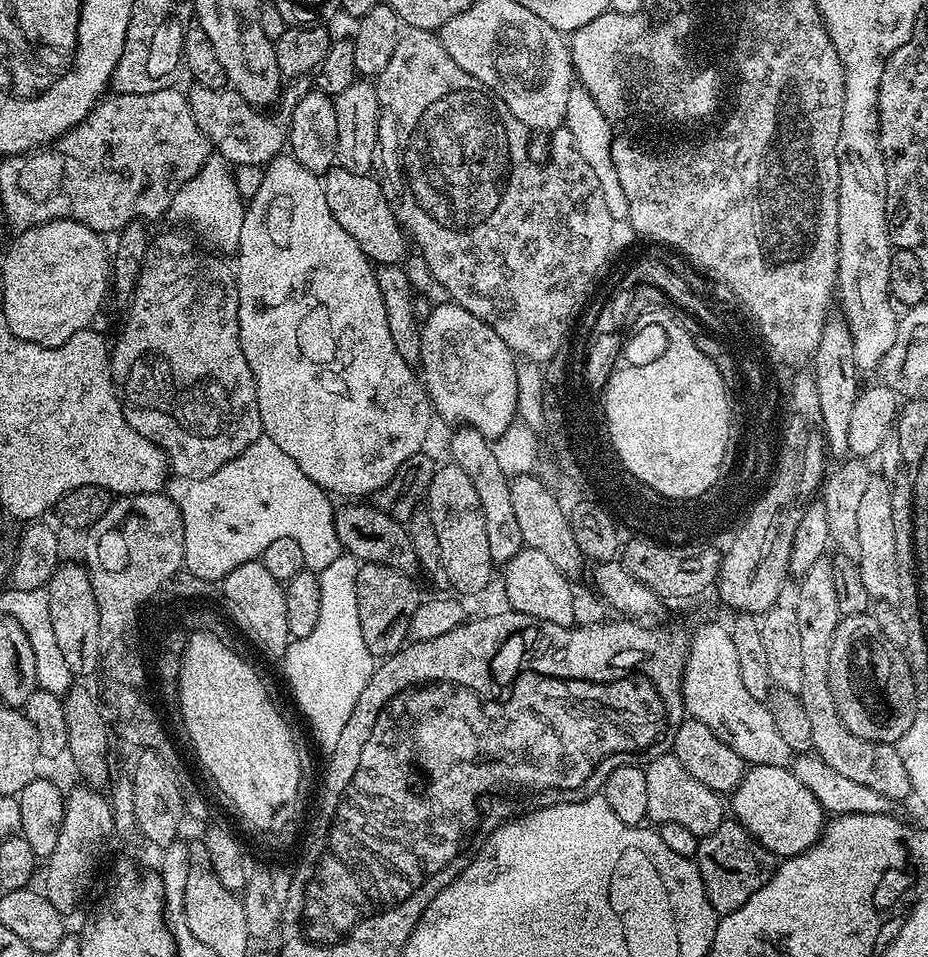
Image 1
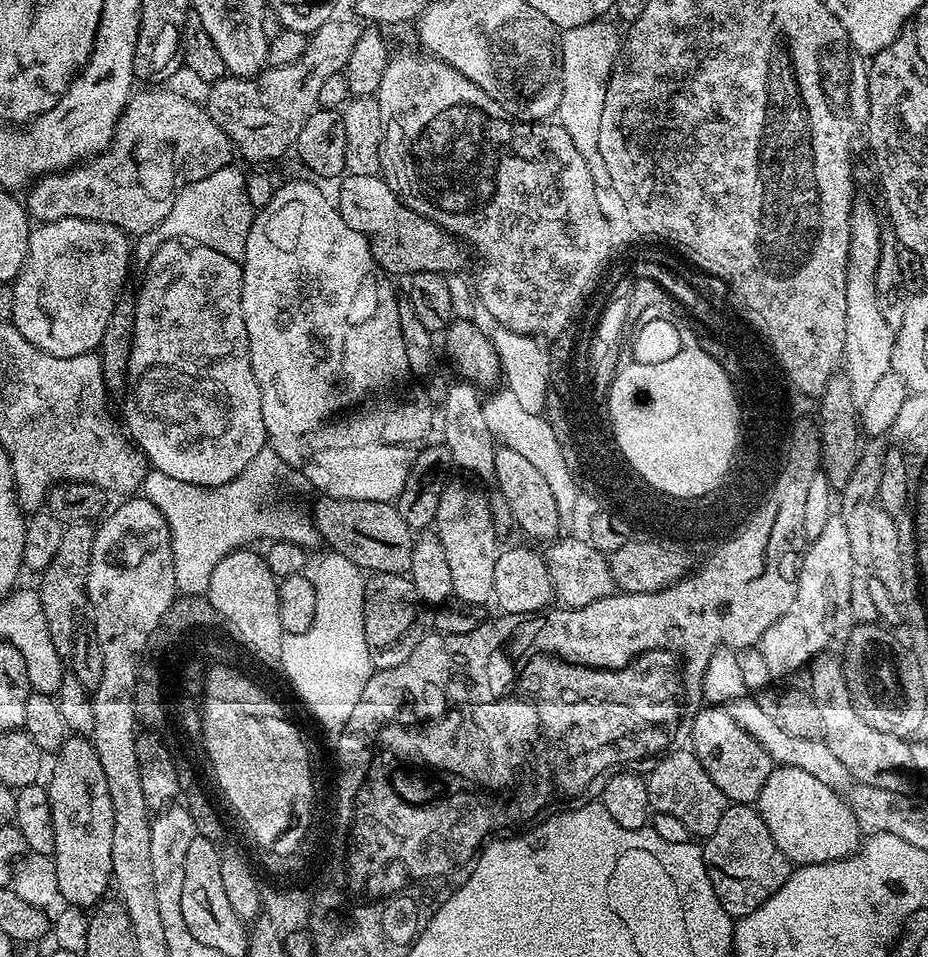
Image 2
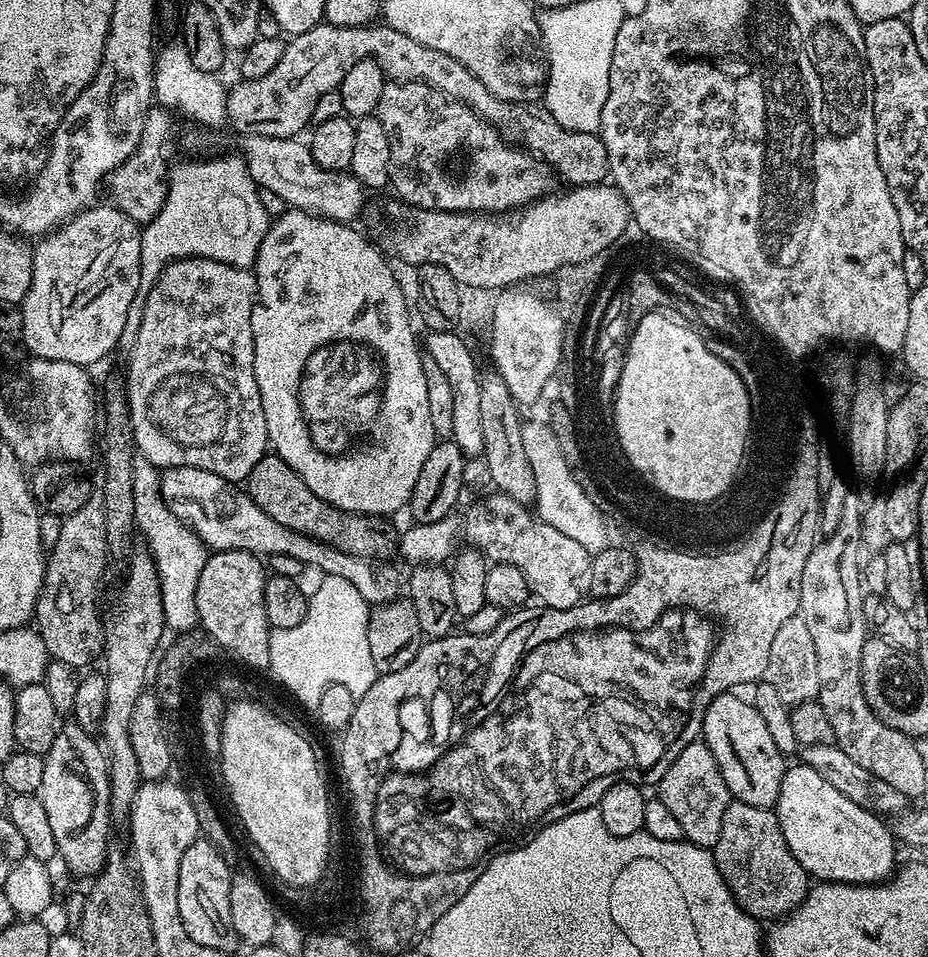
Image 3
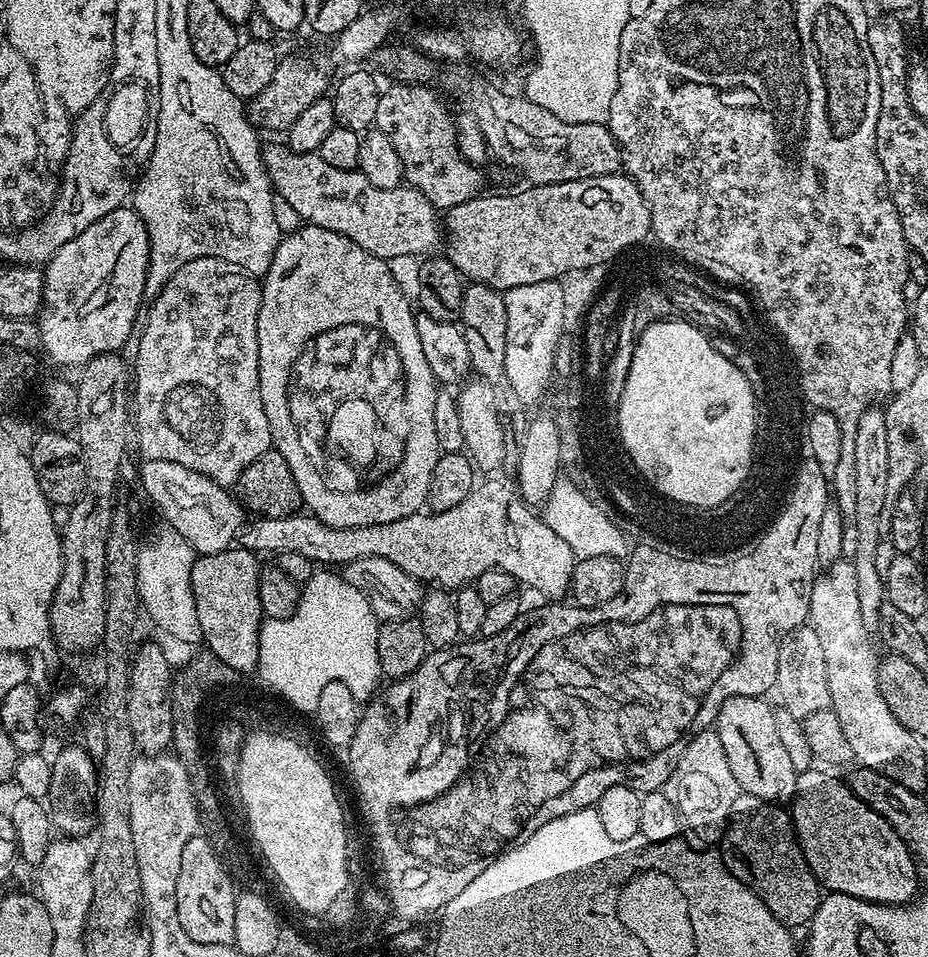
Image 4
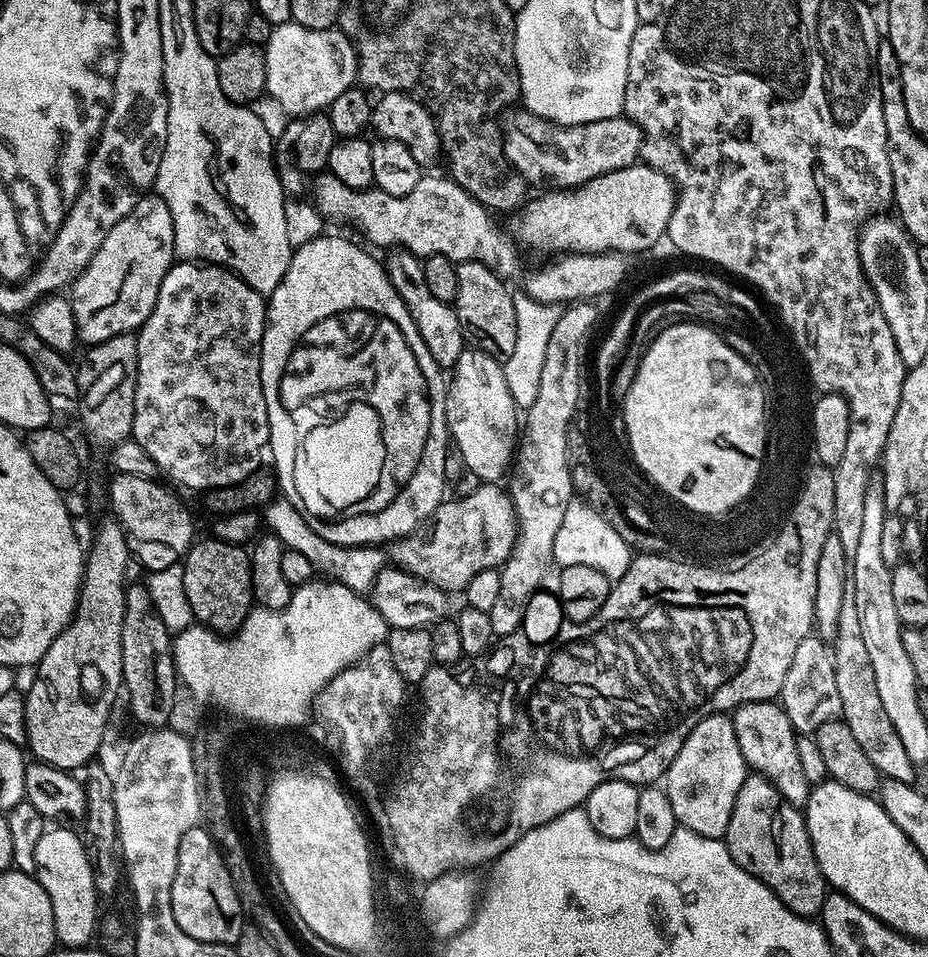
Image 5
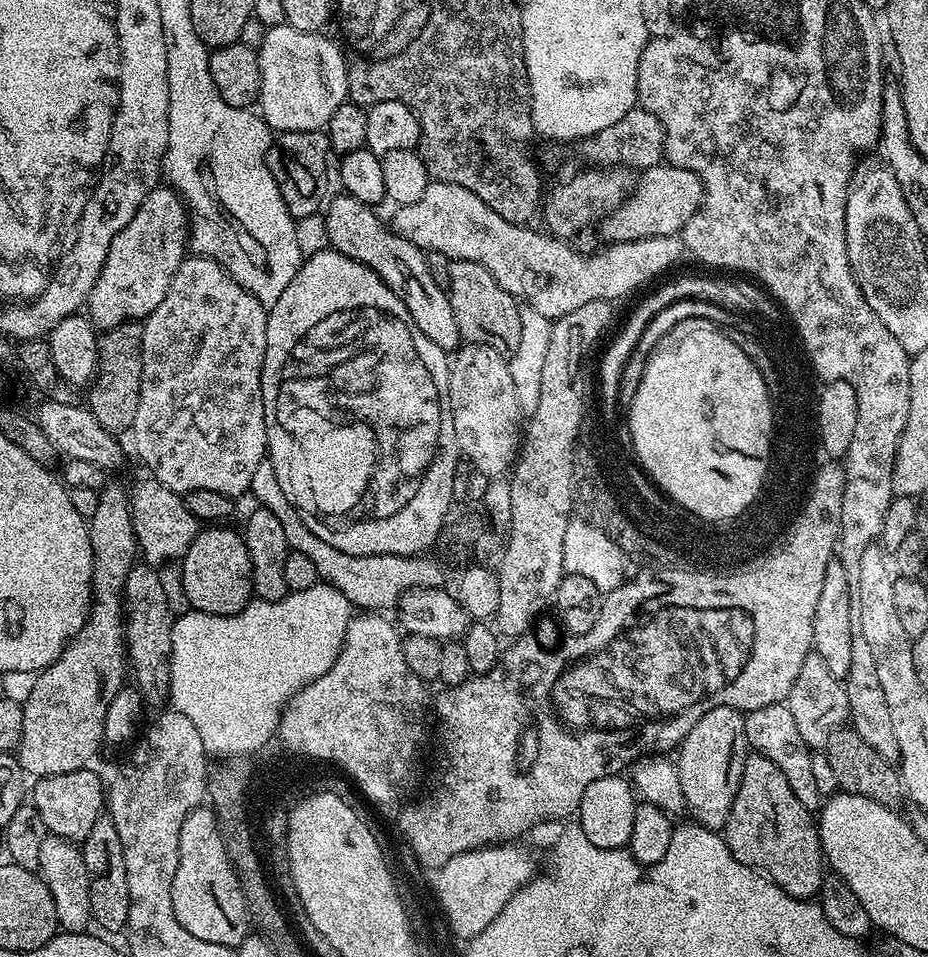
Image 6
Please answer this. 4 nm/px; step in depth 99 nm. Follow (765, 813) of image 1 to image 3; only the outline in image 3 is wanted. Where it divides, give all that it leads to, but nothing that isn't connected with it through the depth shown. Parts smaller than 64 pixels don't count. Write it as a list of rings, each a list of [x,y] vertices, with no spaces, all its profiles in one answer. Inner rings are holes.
[[[796,762],[793,768],[792,765],[785,767],[782,790],[778,790],[774,811],[778,818],[778,826],[782,826],[782,838],[786,838],[786,846],[790,846],[790,854],[794,854],[794,858],[798,858],[802,870],[806,870],[813,881],[834,884],[878,884],[889,879],[897,867],[896,846],[898,847],[898,844],[894,839],[893,829],[888,824],[887,826],[884,825],[880,821],[883,819],[877,813],[867,812],[862,806],[857,806],[855,802],[850,802],[850,798],[846,798],[846,794],[838,794],[838,790],[834,790],[834,786],[830,786],[830,782],[826,782],[826,778],[822,778],[822,774],[818,774],[818,770],[814,770],[802,762]]]

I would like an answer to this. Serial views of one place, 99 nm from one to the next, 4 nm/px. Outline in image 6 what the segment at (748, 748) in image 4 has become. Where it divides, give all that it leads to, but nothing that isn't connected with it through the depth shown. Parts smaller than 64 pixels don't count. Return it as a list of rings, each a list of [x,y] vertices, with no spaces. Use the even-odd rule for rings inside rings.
[[[787,703],[762,706],[747,713],[744,718],[744,736],[748,739],[748,746],[752,752],[761,752],[766,758],[770,758],[770,762],[774,762],[774,766],[778,766],[778,770],[782,770],[782,774],[786,774],[790,790],[798,794],[798,802],[802,802],[802,806],[806,806],[808,812],[819,813],[822,797],[813,779],[811,758],[814,752],[806,742],[802,742],[802,734],[798,734],[798,725],[794,723]]]

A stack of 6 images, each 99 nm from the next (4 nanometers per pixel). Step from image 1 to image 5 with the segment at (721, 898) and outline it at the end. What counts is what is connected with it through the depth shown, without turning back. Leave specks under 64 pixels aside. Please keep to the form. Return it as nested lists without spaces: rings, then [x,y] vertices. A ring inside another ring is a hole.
[[[745,775],[742,790],[734,798],[734,810],[723,842],[730,850],[730,858],[746,874],[761,880],[791,912],[805,918],[816,918],[823,913],[830,888],[824,883],[824,875],[814,858],[804,813],[786,802],[764,776]]]

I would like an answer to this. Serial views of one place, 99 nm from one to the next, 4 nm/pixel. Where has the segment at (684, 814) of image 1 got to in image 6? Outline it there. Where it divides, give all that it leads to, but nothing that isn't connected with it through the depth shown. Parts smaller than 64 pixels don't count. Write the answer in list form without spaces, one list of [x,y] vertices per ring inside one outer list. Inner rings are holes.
[[[718,706],[711,708],[686,734],[678,749],[674,763],[678,778],[682,782],[682,794],[687,811],[697,825],[713,830],[723,829],[726,818],[730,818],[730,806],[734,806],[734,794],[742,778],[745,756],[749,755],[748,739],[744,736],[745,713],[737,708]]]

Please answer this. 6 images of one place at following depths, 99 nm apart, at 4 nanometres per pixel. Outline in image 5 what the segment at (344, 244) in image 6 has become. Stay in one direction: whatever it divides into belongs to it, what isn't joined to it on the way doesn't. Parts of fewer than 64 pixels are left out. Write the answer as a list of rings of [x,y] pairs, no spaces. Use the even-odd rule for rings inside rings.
[[[396,254],[392,261],[387,261],[386,271],[392,287],[406,302],[408,314],[412,321],[418,326],[418,334],[422,334],[422,342],[434,354],[434,362],[445,370],[452,370],[459,361],[459,356],[466,349],[466,333],[464,327],[460,324],[460,319],[452,304],[446,304],[439,301],[431,293],[430,286],[427,285],[427,278],[424,275],[423,263],[417,257],[411,254]]]

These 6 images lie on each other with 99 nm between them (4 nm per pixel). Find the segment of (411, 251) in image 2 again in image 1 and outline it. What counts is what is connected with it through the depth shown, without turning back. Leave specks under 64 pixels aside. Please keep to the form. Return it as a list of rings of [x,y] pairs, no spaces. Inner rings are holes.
[[[339,166],[323,173],[326,206],[330,206],[334,222],[346,230],[348,237],[365,252],[373,265],[400,264],[408,252],[408,244],[410,248],[410,240],[396,218],[396,210],[385,185],[380,185],[374,177],[372,174],[350,174],[350,170]]]

